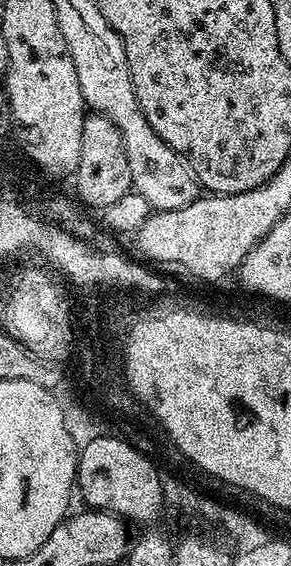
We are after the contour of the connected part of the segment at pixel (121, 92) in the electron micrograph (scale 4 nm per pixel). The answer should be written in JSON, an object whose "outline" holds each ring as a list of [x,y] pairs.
{"outline":[[[60,16],[60,28],[64,28],[64,42],[72,44],[70,52],[72,66],[80,70],[76,78],[80,78],[80,94],[82,103],[91,113],[106,116],[120,130],[120,138],[124,138],[124,154],[128,158],[128,172],[132,174],[130,187],[144,202],[148,202],[154,212],[171,212],[180,210],[180,206],[188,206],[200,195],[200,185],[195,178],[190,164],[176,150],[172,150],[152,130],[148,118],[144,118],[144,110],[140,110],[140,102],[136,102],[136,90],[132,86],[132,74],[128,66],[128,58],[124,54],[124,46],[108,48],[106,42],[94,38],[78,16]]]}

